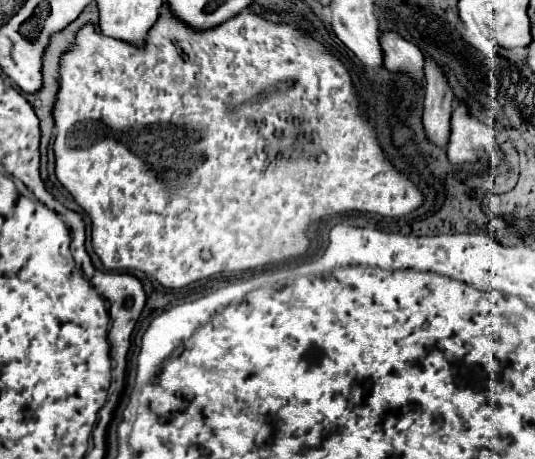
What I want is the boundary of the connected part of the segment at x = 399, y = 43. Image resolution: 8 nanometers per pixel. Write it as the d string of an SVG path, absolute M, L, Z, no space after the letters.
M387 30L379 36L385 68L391 72L405 72L411 78L423 78L423 54L421 50L405 40L399 32Z

